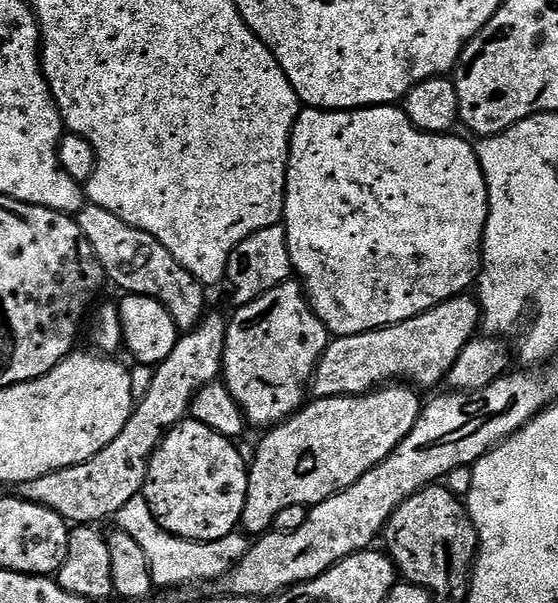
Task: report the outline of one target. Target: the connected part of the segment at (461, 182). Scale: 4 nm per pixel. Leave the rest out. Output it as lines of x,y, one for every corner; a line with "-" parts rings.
372,105
370,109
352,109
350,111
328,111
325,109
304,108
295,121
295,126
291,132
291,154
287,157
287,194
283,200
283,220
282,224
287,227
287,242
289,243
289,255
291,256
291,268
294,276
298,278
303,286
303,292
307,294
307,302
311,309
321,319
321,323
327,325
328,334
335,337
352,337
358,333
368,333
374,329
384,329
386,325
396,325
405,319
413,319
449,299
466,294
467,289
476,284
479,266
483,259
483,232
487,226
487,180
483,174
483,168
479,162
479,155
474,144
462,141
456,135
445,133
426,133
410,121
403,114
402,108
395,105

